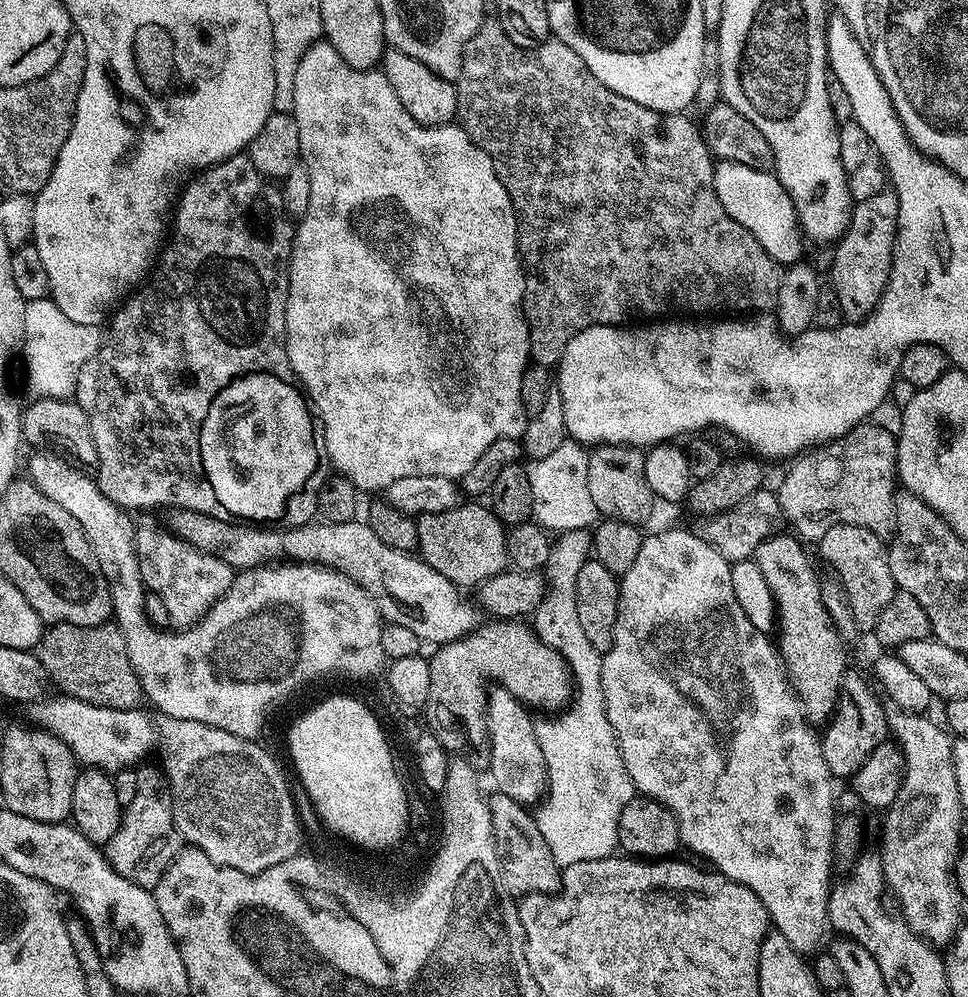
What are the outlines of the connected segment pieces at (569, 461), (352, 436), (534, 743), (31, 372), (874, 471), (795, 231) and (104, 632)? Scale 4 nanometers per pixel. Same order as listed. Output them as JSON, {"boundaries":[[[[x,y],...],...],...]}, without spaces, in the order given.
{"boundaries":[[[[565,440],[546,458],[531,461],[527,465],[532,498],[531,515],[547,531],[559,534],[589,529],[595,523],[598,513],[594,500],[590,498],[588,453],[583,445]]],[[[321,38],[306,50],[306,54],[300,59],[296,77],[294,78],[294,98],[292,99],[291,115],[298,124],[298,137],[300,147],[300,160],[303,167],[308,170],[310,178],[310,206],[304,213],[302,219],[295,225],[296,239],[292,241],[292,260],[288,264],[288,305],[286,306],[286,330],[284,331],[284,348],[288,352],[288,361],[294,370],[294,374],[300,379],[301,386],[318,417],[319,427],[322,429],[322,448],[332,459],[332,464],[337,473],[359,488],[361,493],[376,492],[386,490],[400,478],[414,478],[415,476],[441,476],[459,481],[502,438],[515,440],[523,437],[524,431],[528,429],[529,416],[524,413],[524,403],[522,402],[522,378],[524,372],[530,367],[530,357],[532,347],[530,346],[530,334],[528,333],[528,319],[524,317],[524,265],[520,258],[520,246],[518,243],[518,225],[516,223],[516,211],[510,202],[510,194],[506,186],[498,178],[494,170],[494,162],[490,157],[479,148],[473,140],[468,137],[468,131],[459,123],[439,124],[438,126],[426,126],[414,122],[410,118],[410,113],[402,102],[398,102],[398,94],[394,94],[394,86],[386,82],[383,71],[380,70],[358,70],[346,62],[342,62],[342,54],[334,50],[327,40]]],[[[496,686],[487,693],[488,698],[488,749],[490,762],[487,771],[492,772],[495,791],[514,798],[525,806],[539,805],[548,791],[548,771],[542,758],[542,748],[536,737],[536,720],[533,713],[519,700],[515,700],[504,688]]],[[[50,298],[27,301],[22,356],[24,352],[24,372],[28,375],[28,388],[33,392],[32,396],[41,400],[66,400],[75,397],[82,366],[86,366],[102,346],[100,331],[94,324],[70,322],[70,318],[66,318],[66,314],[62,314],[62,310],[58,310],[58,306]]],[[[865,422],[852,428],[844,436],[829,440],[827,444],[809,451],[784,476],[778,487],[780,505],[785,521],[794,529],[801,541],[819,542],[835,524],[853,524],[870,529],[874,535],[890,538],[896,533],[896,498],[898,477],[896,475],[897,437],[883,428],[880,422]]],[[[720,160],[714,170],[714,190],[726,214],[730,214],[738,226],[746,226],[777,264],[791,266],[803,257],[800,255],[804,252],[806,237],[798,227],[796,207],[775,174],[754,166],[742,166],[737,160]]],[[[115,622],[98,626],[74,626],[73,624],[53,624],[38,641],[38,655],[42,666],[48,671],[49,681],[61,689],[61,693],[78,698],[87,704],[102,706],[110,710],[126,710],[135,708],[142,700],[140,683],[134,674],[134,666],[130,666],[130,658],[126,650],[126,638],[120,625]]]]}

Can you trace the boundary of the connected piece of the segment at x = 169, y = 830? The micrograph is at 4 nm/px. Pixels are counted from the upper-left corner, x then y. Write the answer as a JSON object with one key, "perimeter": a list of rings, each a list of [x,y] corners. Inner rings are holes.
{"perimeter":[[[148,766],[139,767],[136,771],[136,792],[128,806],[121,813],[118,830],[110,842],[105,844],[104,853],[114,870],[118,870],[123,877],[144,888],[155,889],[160,881],[165,867],[160,864],[146,866],[145,860],[152,854],[163,856],[164,861],[171,861],[177,855],[182,844],[179,832],[173,825],[171,793],[161,769]]]}

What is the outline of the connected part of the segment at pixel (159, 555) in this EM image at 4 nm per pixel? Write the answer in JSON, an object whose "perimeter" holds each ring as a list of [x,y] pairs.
{"perimeter":[[[156,524],[136,528],[136,553],[140,559],[140,577],[151,595],[162,598],[173,629],[192,628],[228,593],[234,569],[223,558],[203,552],[180,535],[160,532]]]}

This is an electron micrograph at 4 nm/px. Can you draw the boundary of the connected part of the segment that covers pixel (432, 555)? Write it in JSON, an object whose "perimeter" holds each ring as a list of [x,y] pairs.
{"perimeter":[[[464,502],[459,508],[451,508],[438,514],[424,514],[415,521],[415,526],[418,556],[437,577],[457,578],[456,576],[472,575],[476,582],[483,582],[509,567],[505,525],[499,517],[493,515],[491,507],[483,508],[480,502]]]}

